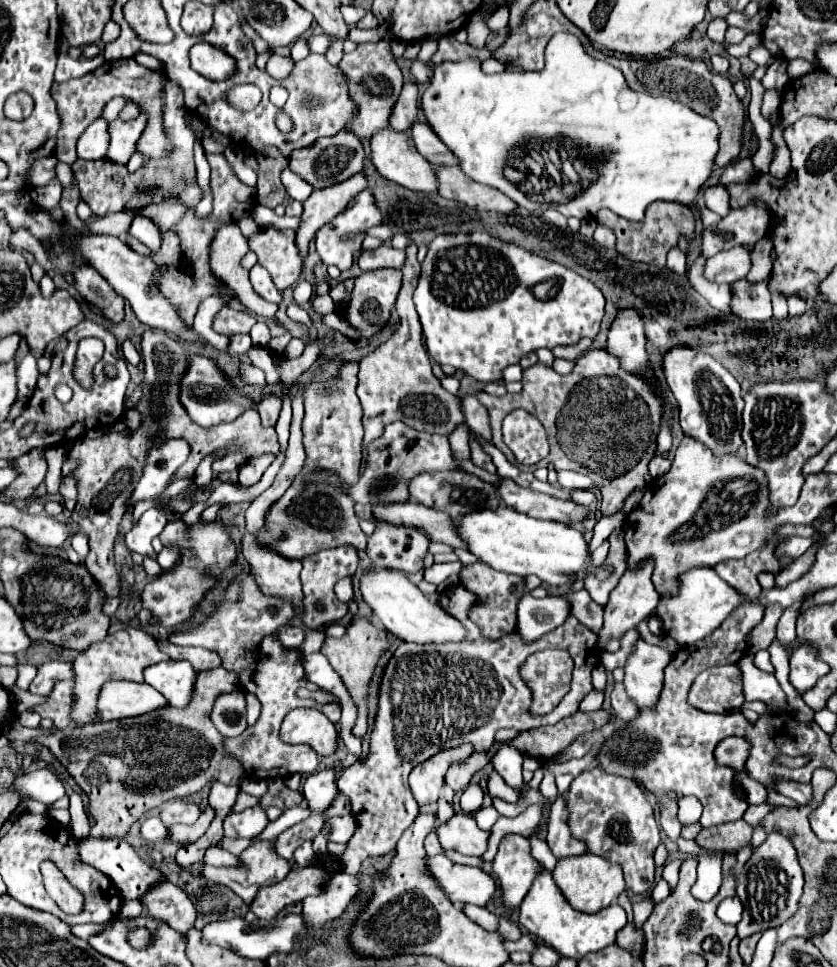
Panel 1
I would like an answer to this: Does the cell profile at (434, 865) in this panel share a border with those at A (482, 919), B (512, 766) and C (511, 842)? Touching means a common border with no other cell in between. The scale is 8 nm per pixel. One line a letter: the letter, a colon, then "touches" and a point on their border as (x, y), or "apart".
A: touches (474, 904)
B: apart
C: touches (494, 879)

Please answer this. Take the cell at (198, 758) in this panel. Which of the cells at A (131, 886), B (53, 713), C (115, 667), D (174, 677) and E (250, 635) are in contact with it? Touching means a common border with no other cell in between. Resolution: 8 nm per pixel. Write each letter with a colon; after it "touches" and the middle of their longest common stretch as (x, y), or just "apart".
A: touches (105, 839)
B: touches (64, 727)
C: touches (85, 724)
D: touches (190, 696)
E: touches (236, 670)

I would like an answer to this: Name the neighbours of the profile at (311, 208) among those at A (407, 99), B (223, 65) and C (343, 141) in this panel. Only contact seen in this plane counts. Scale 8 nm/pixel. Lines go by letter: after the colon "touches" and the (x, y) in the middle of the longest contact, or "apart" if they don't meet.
A: apart
B: apart
C: touches (338, 182)

